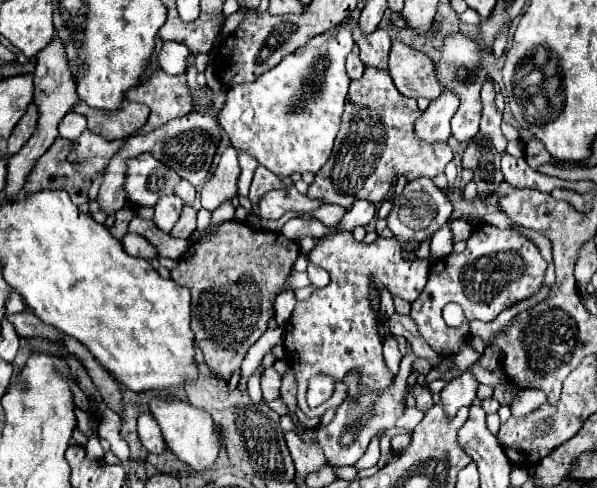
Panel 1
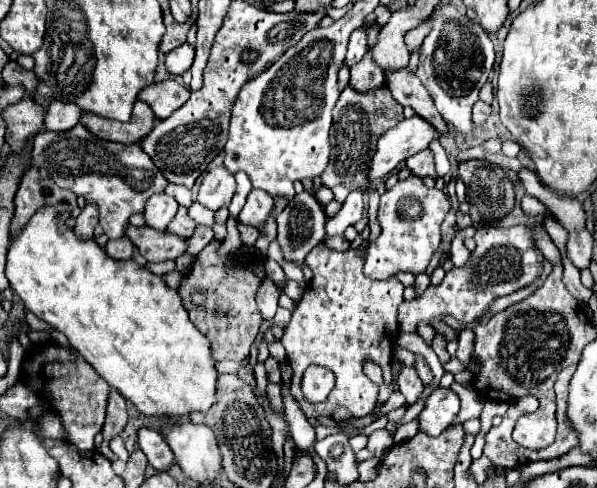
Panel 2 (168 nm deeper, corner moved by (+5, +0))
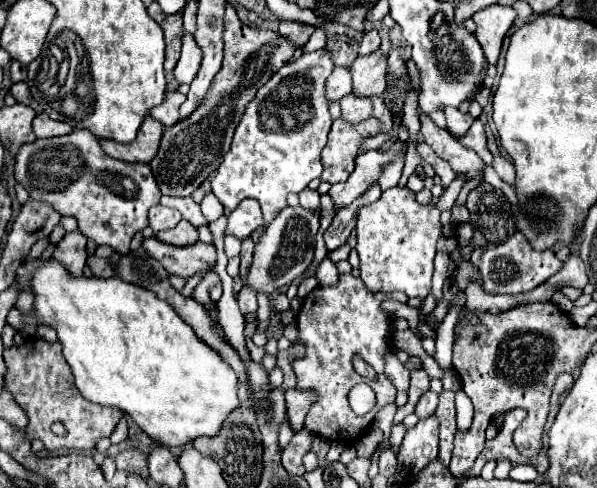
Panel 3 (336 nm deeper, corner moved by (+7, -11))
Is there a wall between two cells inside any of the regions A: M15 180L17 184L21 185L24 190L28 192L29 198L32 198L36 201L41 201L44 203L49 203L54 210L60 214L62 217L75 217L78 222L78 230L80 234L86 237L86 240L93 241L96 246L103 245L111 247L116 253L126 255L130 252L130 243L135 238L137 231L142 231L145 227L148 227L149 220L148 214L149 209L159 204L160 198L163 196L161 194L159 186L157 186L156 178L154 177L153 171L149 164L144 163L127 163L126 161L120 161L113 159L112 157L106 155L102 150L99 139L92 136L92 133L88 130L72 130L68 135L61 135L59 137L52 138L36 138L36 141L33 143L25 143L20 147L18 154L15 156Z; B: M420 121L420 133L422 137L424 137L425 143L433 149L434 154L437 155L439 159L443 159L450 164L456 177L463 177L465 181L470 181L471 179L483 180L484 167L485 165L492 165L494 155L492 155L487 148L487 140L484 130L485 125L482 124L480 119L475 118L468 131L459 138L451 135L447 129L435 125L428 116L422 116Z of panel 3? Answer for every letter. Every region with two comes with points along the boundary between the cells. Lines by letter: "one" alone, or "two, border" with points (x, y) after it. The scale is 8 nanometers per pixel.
A: one
B: two, border (457, 139), (473, 150), (485, 164)

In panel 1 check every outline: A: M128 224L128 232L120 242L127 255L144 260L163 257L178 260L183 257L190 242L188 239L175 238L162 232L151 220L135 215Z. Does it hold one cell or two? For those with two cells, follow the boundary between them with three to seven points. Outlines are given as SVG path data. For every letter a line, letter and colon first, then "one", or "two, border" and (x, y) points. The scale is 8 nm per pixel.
A: two, border (128, 232), (141, 235), (154, 248), (157, 257)

